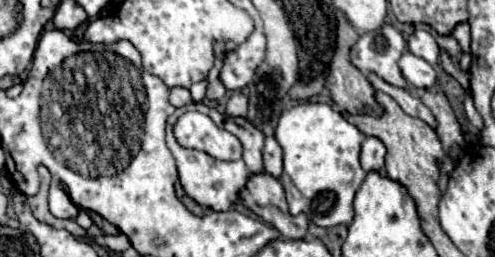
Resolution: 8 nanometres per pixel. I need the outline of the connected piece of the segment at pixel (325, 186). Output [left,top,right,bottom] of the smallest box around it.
[275,101,365,227]

